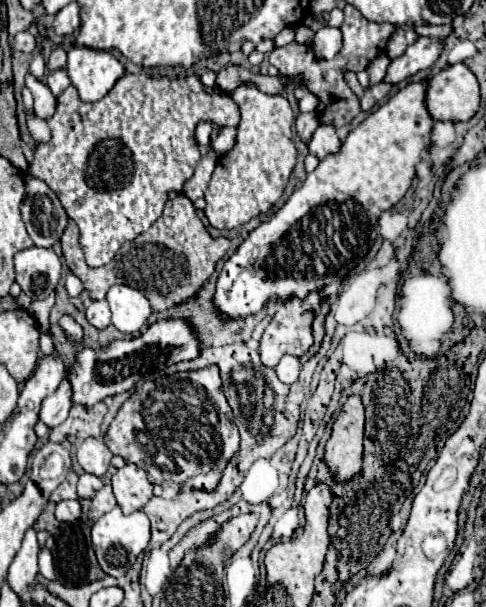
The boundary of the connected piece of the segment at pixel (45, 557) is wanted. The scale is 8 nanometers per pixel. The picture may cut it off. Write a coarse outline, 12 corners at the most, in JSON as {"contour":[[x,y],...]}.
{"contour":[[40,552],[40,574],[54,580],[50,552]]}

